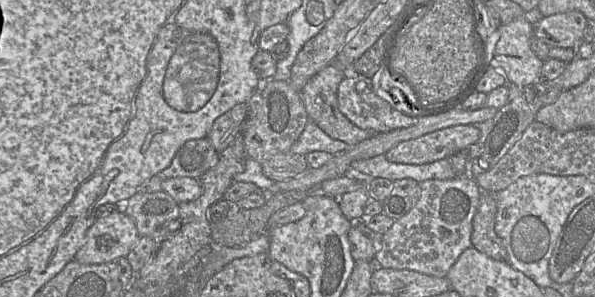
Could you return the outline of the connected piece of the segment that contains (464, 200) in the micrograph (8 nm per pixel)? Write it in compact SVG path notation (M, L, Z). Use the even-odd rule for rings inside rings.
M473 177L432 179L419 183L419 199L415 206L394 220L393 225L381 235L373 258L376 266L446 277L462 252L472 247L472 220L481 192Z

